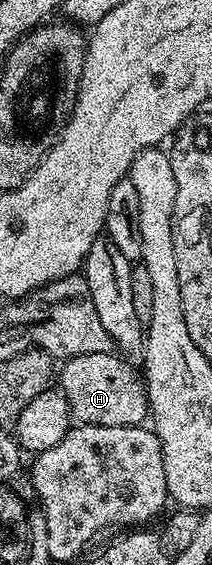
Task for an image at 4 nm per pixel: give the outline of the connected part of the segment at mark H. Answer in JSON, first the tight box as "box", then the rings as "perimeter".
{"box":[59,352,150,426],"perimeter":[[[113,352],[83,354],[64,361],[59,368],[59,391],[69,404],[69,415],[77,424],[131,426],[146,423],[150,415],[145,381],[120,355]]]}

